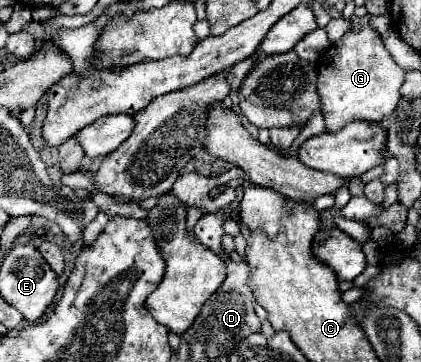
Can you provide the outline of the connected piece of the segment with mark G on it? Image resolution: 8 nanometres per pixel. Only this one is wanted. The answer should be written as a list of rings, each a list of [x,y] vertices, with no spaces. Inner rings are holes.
[[[370,23],[356,31],[348,31],[328,47],[318,65],[318,97],[326,129],[338,131],[354,119],[382,121],[396,109],[402,83],[404,69],[396,65],[392,55],[386,51],[380,33]]]

